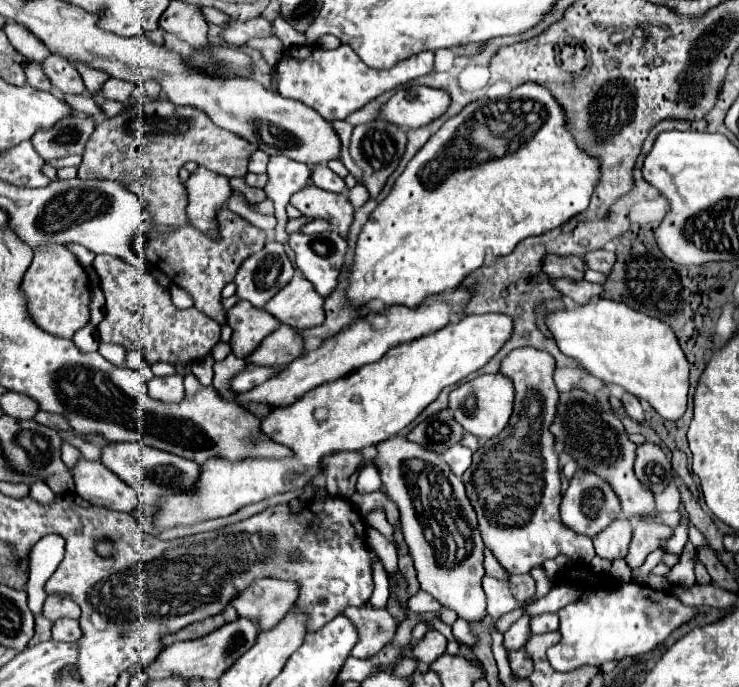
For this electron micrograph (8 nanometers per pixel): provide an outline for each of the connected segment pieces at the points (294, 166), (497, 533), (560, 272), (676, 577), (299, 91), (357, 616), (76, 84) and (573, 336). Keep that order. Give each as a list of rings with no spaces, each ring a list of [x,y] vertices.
[[[271,156],[267,164],[267,174],[269,174],[269,184],[265,188],[265,194],[275,204],[277,230],[281,232],[289,222],[289,218],[283,216],[283,206],[287,206],[293,192],[299,192],[309,184],[311,170],[307,164],[295,162],[287,156]]]
[[[515,348],[503,360],[499,372],[507,376],[515,386],[515,406],[507,428],[487,440],[475,454],[473,464],[463,474],[463,482],[467,488],[467,496],[477,512],[479,530],[487,548],[493,550],[499,564],[507,570],[507,574],[527,574],[531,568],[543,564],[543,560],[555,558],[559,554],[569,556],[573,562],[589,564],[595,556],[593,542],[587,536],[577,536],[575,532],[563,528],[559,518],[559,504],[561,504],[561,474],[557,466],[557,452],[553,446],[553,434],[549,426],[555,418],[555,408],[559,402],[559,392],[553,384],[553,370],[555,358],[549,352],[537,348]]]
[[[547,254],[543,260],[543,272],[549,278],[571,278],[581,280],[585,270],[585,262],[579,256],[555,256]]]
[[[687,542],[685,550],[683,550],[683,556],[681,556],[681,562],[677,566],[673,566],[671,572],[667,574],[667,580],[671,584],[675,584],[675,586],[691,586],[691,584],[695,584],[693,554],[695,554],[695,548],[691,546],[691,542]]]
[[[295,46],[283,52],[271,70],[271,78],[277,78],[277,92],[287,98],[295,98],[317,110],[327,122],[345,120],[351,112],[365,106],[369,100],[383,92],[389,92],[413,78],[433,72],[433,54],[419,52],[389,70],[375,70],[361,62],[361,58],[349,48],[339,46],[335,50],[325,50],[319,46]]]
[[[363,606],[363,608],[345,608],[341,614],[347,616],[359,630],[359,644],[355,644],[355,648],[351,651],[354,657],[356,654],[379,652],[385,644],[393,640],[393,634],[397,630],[397,624],[387,610],[373,610],[371,606]]]
[[[47,56],[43,62],[43,72],[51,80],[53,88],[61,94],[77,94],[77,90],[85,90],[83,80],[73,64],[69,64],[61,56]]]
[[[599,298],[577,308],[553,310],[545,316],[545,324],[559,350],[575,358],[595,378],[623,386],[633,396],[649,402],[665,420],[679,420],[685,414],[689,362],[665,322],[637,312],[623,302]]]

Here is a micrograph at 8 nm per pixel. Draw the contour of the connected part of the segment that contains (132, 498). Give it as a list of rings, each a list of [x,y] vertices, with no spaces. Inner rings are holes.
[[[79,458],[77,464],[71,468],[71,474],[75,480],[75,492],[87,502],[129,514],[139,508],[139,498],[135,496],[135,490],[123,484],[101,462]]]

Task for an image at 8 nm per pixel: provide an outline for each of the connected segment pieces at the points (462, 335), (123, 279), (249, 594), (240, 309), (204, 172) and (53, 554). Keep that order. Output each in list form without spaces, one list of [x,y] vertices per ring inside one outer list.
[[[481,314],[481,316],[465,316],[459,322],[451,322],[445,328],[431,332],[427,336],[421,336],[419,340],[411,340],[407,344],[399,344],[391,350],[387,350],[387,356],[379,358],[377,362],[365,364],[363,368],[357,368],[357,372],[351,372],[349,376],[343,376],[335,380],[333,384],[323,384],[321,388],[315,388],[313,392],[305,394],[301,400],[287,408],[275,408],[271,414],[261,418],[261,432],[277,442],[291,448],[291,456],[287,458],[243,458],[243,460],[227,460],[223,456],[213,456],[201,466],[199,480],[193,484],[189,492],[181,494],[167,494],[157,500],[159,510],[155,512],[155,530],[165,532],[175,526],[195,526],[205,520],[223,518],[237,510],[241,510],[247,504],[261,502],[265,498],[271,498],[275,494],[301,490],[307,484],[313,482],[315,476],[323,472],[323,456],[329,456],[333,452],[359,452],[367,446],[377,446],[379,442],[393,438],[399,434],[405,426],[409,426],[437,396],[445,386],[457,384],[471,372],[485,366],[499,348],[511,338],[513,332],[513,320],[503,314]]]
[[[99,254],[93,266],[99,274],[101,290],[107,298],[105,318],[97,326],[101,342],[113,342],[127,350],[137,350],[149,364],[199,360],[201,356],[207,356],[219,342],[221,326],[217,330],[217,322],[197,308],[175,308],[169,290],[161,286],[149,272],[107,254]]]
[[[263,578],[255,580],[245,592],[241,592],[231,606],[239,612],[239,616],[255,622],[259,632],[267,632],[291,610],[297,594],[299,588],[295,582]]]
[[[239,300],[231,310],[227,310],[227,324],[233,328],[231,348],[239,358],[247,358],[273,330],[279,328],[279,320],[269,312],[255,308],[253,304]]]
[[[199,166],[185,182],[185,188],[189,192],[189,206],[187,206],[189,222],[201,232],[215,236],[217,234],[215,214],[229,200],[233,192],[229,186],[229,178]]]
[[[45,536],[31,550],[29,582],[25,590],[29,594],[29,608],[33,610],[35,616],[43,612],[43,602],[47,598],[43,584],[55,572],[61,560],[63,560],[63,538],[61,536]]]

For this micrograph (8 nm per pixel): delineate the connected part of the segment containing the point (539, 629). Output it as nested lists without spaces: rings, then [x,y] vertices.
[[[541,614],[541,616],[535,616],[535,618],[531,618],[529,630],[531,630],[531,634],[543,634],[543,632],[559,630],[559,618],[557,618],[557,614]]]

